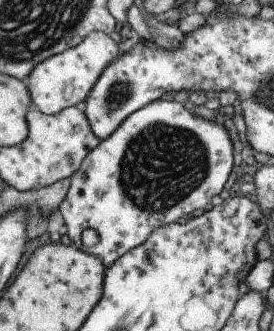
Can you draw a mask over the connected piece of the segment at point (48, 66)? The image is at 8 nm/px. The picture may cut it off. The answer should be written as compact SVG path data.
M92 32L78 45L41 61L24 79L32 107L43 114L54 115L61 109L84 101L101 71L118 55L118 46L110 36L102 32Z

